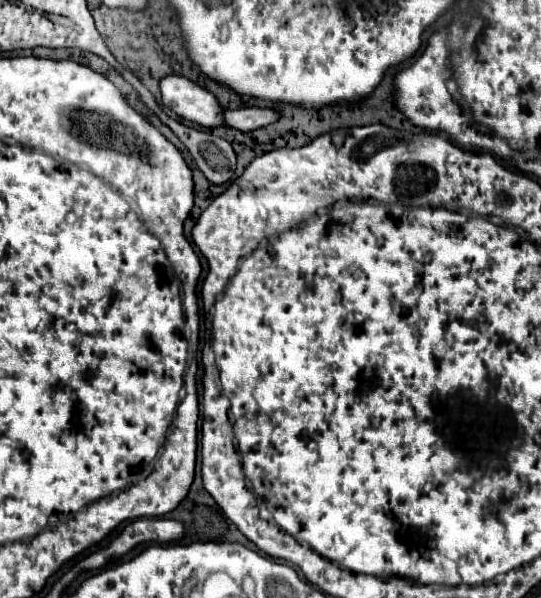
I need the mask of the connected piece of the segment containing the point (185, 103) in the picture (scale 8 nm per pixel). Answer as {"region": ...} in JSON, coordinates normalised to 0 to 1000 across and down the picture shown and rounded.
{"region":[[[307,127],[296,134],[296,154],[299,171],[340,201],[351,201],[377,214],[418,211],[414,181],[399,161],[362,137],[340,127]]]}

